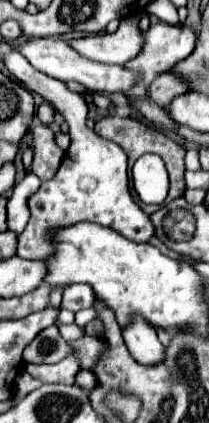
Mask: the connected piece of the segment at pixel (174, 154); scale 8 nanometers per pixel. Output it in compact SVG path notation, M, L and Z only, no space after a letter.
M106 116L106 118L98 120L96 126L94 126L94 132L96 132L98 136L110 140L110 142L116 142L116 144L126 152L126 156L128 156L129 188L135 201L142 206L142 210L144 210L146 214L154 214L158 208L161 208L161 205L142 203L133 188L131 170L134 162L136 162L144 152L158 154L158 156L162 156L162 160L166 162L166 170L168 170L168 174L170 174L170 194L168 194L168 198L166 198L163 205L170 204L172 200L184 196L184 190L186 190L186 182L184 182L184 172L186 172L186 168L184 168L184 154L186 154L186 148L184 148L182 144L178 144L176 140L172 140L170 136L166 136L164 132L158 132L158 130L154 130L154 128L148 128L148 126L146 126L144 122L140 122L140 120L120 118L120 116Z

